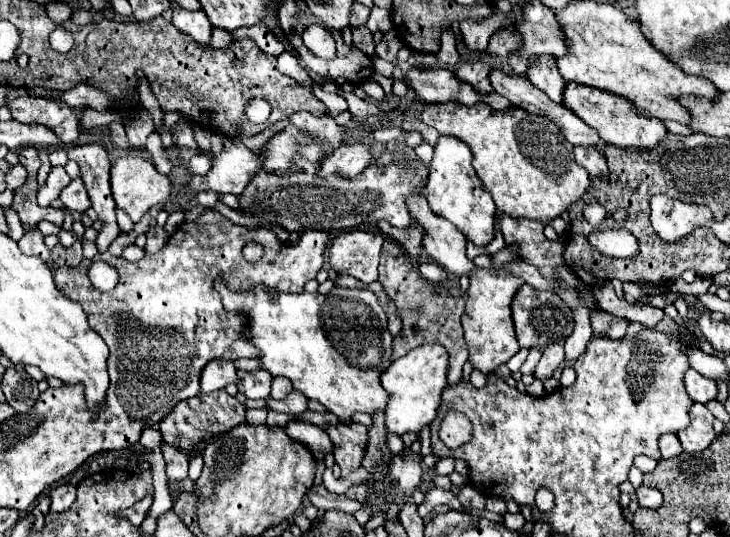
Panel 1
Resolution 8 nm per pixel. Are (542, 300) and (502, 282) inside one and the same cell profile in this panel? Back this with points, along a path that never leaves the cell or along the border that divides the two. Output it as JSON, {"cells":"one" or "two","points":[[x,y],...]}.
{"cells":"two","points":[[520,348],[512,318],[511,305],[517,291],[525,284]]}

